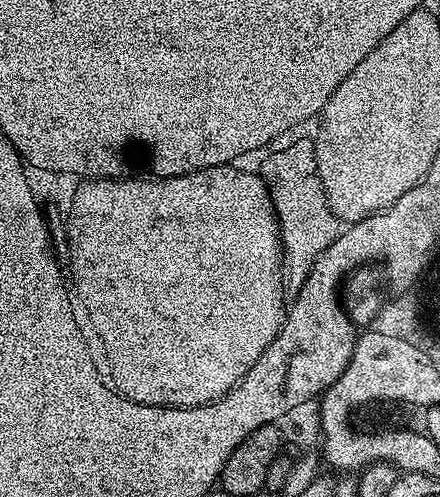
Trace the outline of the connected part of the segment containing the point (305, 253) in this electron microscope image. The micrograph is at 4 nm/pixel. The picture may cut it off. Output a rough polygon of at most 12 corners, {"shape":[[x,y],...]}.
{"shape":[[312,160],[263,165],[283,248],[284,297],[302,292],[342,223]]}

